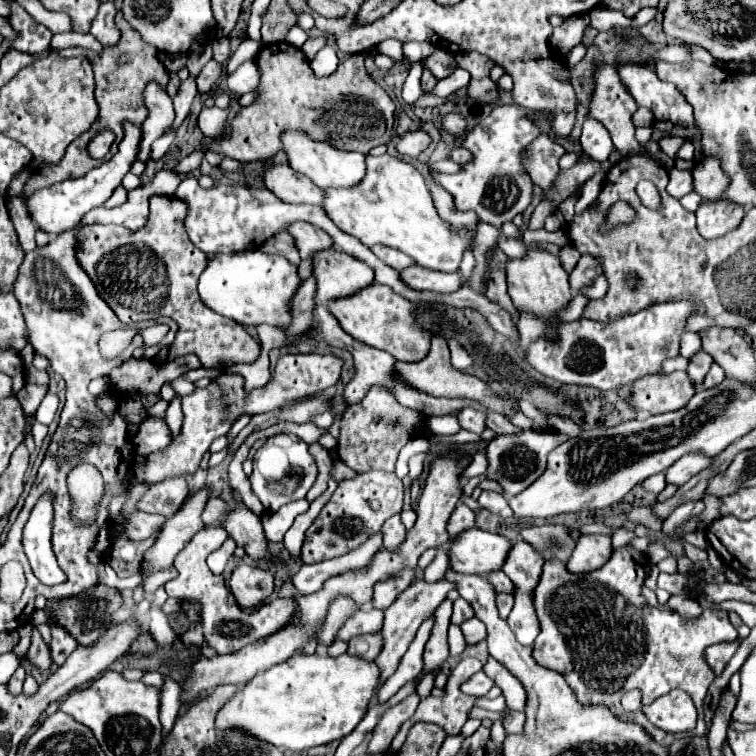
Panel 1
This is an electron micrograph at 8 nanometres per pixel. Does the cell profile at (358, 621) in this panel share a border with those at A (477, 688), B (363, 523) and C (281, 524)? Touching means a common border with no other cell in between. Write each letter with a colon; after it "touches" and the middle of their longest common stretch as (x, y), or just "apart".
A: apart
B: apart
C: apart

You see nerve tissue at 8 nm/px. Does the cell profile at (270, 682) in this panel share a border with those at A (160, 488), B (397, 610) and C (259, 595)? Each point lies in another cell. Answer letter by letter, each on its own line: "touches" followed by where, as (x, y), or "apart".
A: apart
B: touches (380, 671)
C: apart

